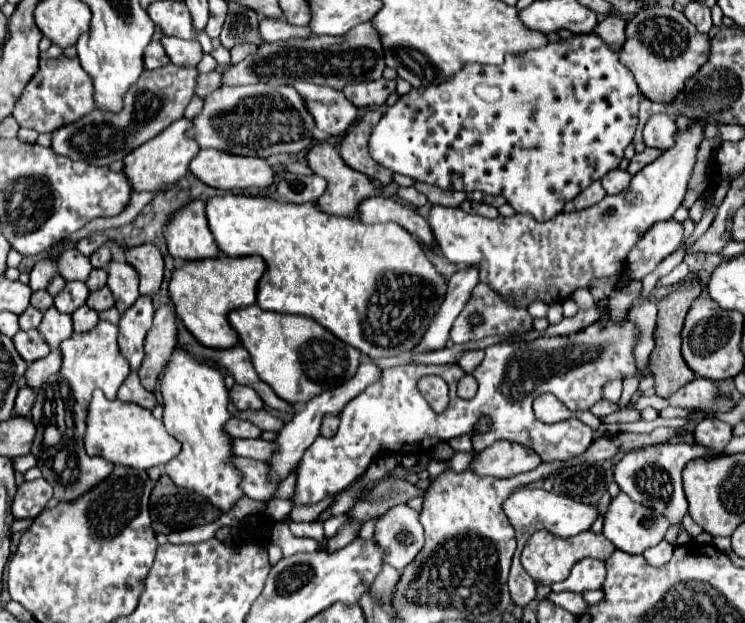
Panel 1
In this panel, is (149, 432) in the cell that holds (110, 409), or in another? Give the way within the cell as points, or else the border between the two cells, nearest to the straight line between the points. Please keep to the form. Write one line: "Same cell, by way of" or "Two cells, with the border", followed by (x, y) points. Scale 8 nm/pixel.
Same cell, by way of (130, 423)

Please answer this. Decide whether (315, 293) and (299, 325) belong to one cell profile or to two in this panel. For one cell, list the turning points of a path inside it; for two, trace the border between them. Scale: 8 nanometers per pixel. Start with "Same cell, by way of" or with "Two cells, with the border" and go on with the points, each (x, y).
Two cells, with the border (257, 304), (262, 310), (270, 312), (309, 316), (350, 346)

